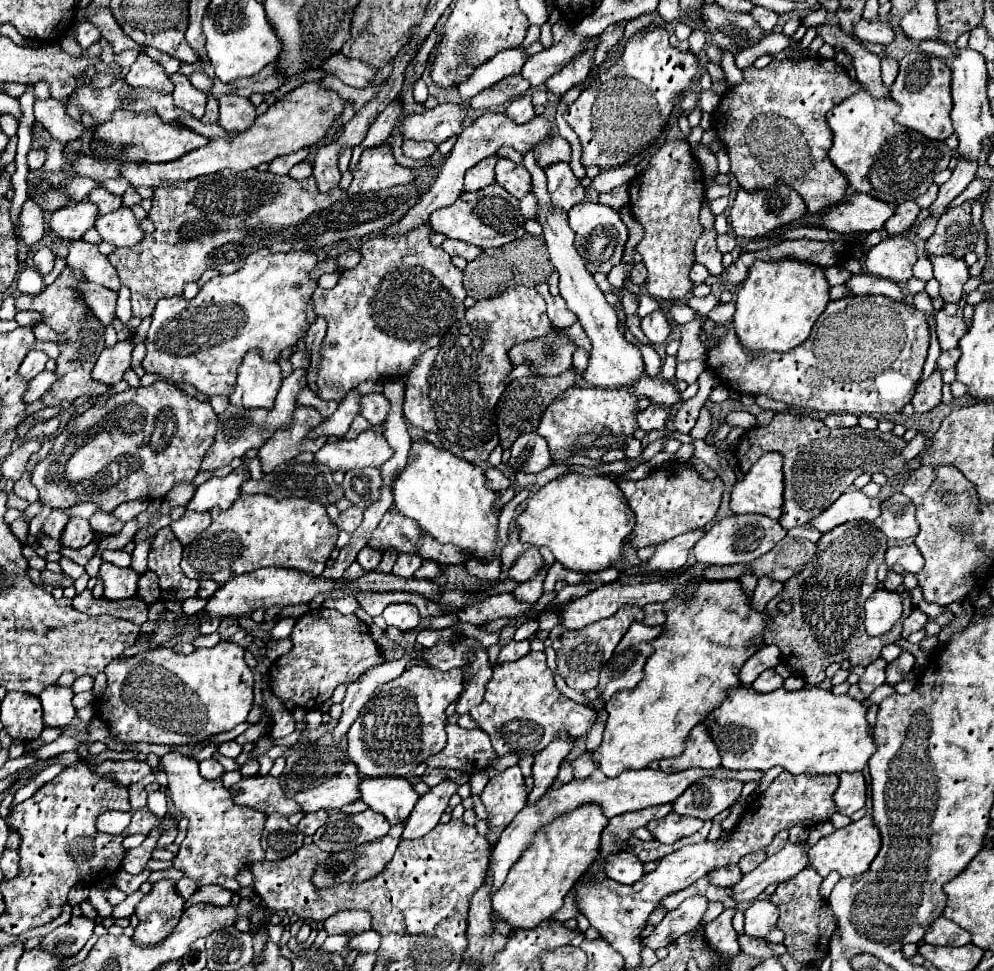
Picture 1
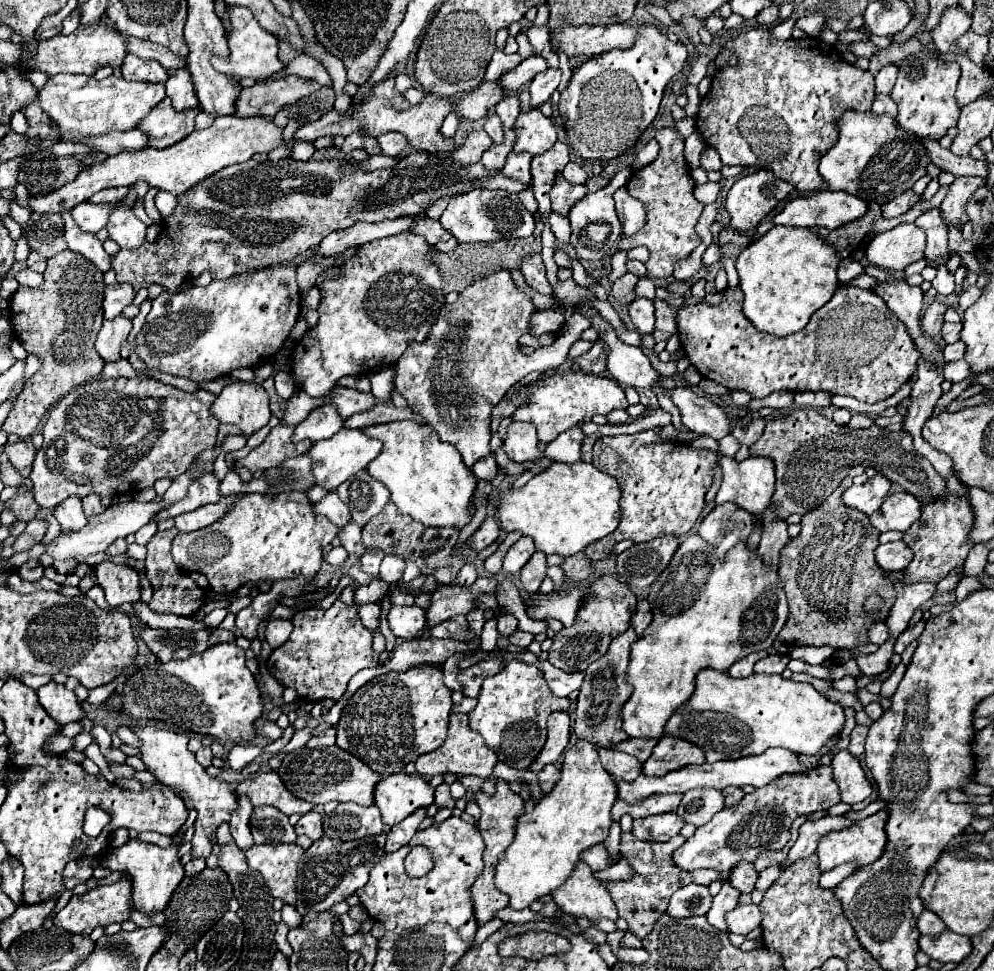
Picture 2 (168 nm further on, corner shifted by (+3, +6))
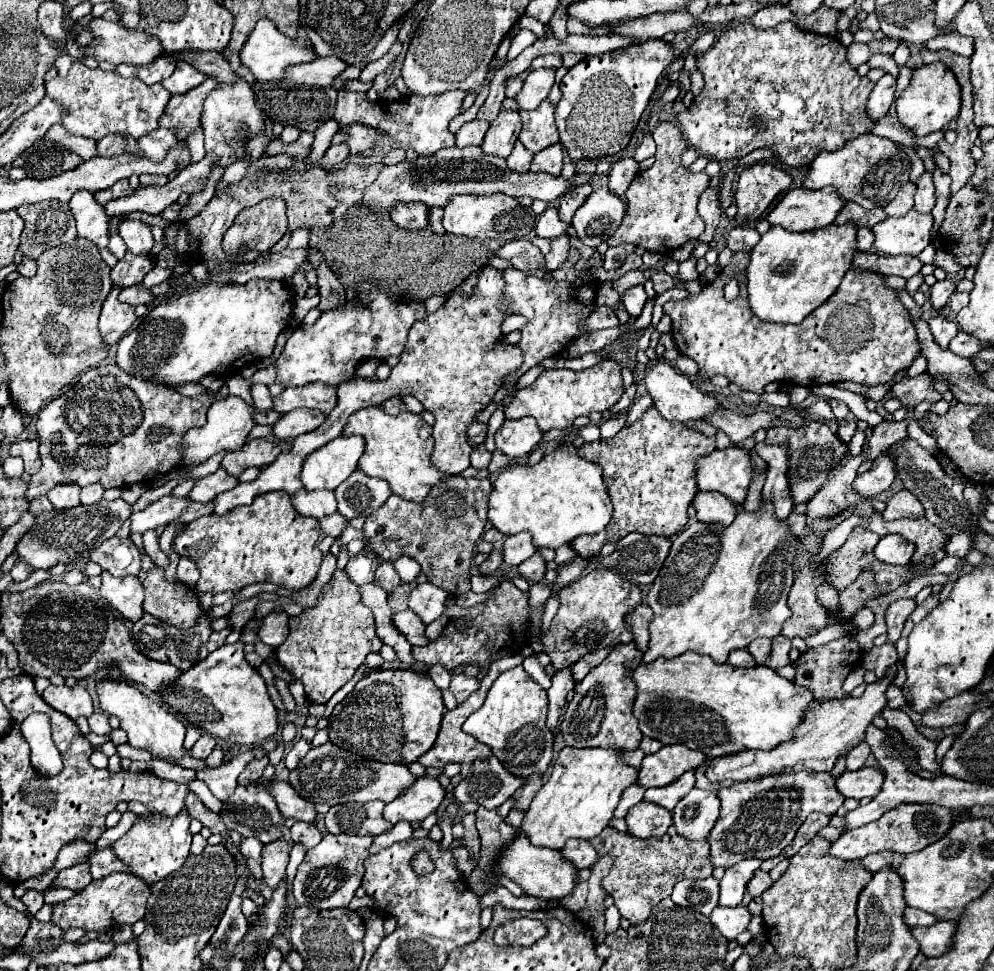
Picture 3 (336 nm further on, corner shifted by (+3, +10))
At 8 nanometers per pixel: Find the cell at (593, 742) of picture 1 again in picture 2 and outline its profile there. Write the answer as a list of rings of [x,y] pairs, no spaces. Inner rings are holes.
[[[577,740],[565,754],[561,770],[559,784],[535,804],[531,814],[519,818],[515,840],[497,864],[495,884],[509,896],[509,906],[515,910],[531,906],[565,884],[579,862],[579,854],[585,848],[605,842],[611,828],[611,806],[617,800],[617,788],[609,772],[603,770],[593,744]]]

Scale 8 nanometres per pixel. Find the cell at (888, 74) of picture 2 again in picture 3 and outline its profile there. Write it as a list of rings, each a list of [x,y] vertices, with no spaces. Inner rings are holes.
[[[885,74],[873,88],[869,100],[867,100],[867,116],[875,122],[875,120],[881,120],[891,102],[893,102],[893,94],[895,94],[895,82],[897,78],[893,78],[891,74]]]

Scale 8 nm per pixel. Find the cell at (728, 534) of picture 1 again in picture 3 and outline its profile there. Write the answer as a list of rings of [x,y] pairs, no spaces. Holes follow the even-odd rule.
[[[697,492],[697,496],[693,498],[693,506],[697,510],[697,520],[701,522],[731,524],[737,514],[735,504],[719,492]]]

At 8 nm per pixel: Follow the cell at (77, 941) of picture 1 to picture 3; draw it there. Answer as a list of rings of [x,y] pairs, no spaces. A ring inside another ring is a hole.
[[[113,872],[101,880],[93,880],[85,890],[77,892],[73,898],[65,902],[53,904],[51,922],[61,930],[81,928],[81,930],[111,930],[121,924],[135,924],[145,916],[145,904],[149,898],[149,886],[125,872]]]

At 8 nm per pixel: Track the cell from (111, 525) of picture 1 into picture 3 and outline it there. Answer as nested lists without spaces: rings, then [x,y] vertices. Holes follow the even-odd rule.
[[[91,484],[91,486],[85,486],[81,488],[81,504],[95,504],[101,500],[105,488],[101,484]]]

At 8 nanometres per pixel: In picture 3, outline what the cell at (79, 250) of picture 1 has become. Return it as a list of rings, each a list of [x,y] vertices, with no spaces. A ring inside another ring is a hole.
[[[81,190],[71,198],[69,208],[77,220],[79,236],[93,240],[97,248],[105,248],[109,240],[109,232],[107,232],[109,216],[105,216],[105,208],[97,204],[95,196],[91,192]]]

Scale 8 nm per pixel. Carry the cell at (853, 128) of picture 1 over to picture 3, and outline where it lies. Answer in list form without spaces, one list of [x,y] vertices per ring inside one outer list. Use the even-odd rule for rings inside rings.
[[[863,134],[855,140],[849,140],[835,152],[821,152],[809,166],[803,188],[819,190],[823,186],[833,186],[841,200],[857,202],[865,210],[871,210],[887,206],[899,192],[901,184],[909,182],[909,172],[911,162],[907,154],[897,150],[895,142],[891,142],[889,138],[879,138],[875,134]]]

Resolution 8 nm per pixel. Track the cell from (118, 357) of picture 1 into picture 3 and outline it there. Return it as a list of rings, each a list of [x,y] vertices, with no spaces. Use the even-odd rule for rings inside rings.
[[[113,286],[113,290],[109,292],[109,296],[103,302],[103,310],[101,310],[101,318],[99,318],[99,330],[101,330],[103,342],[109,346],[117,344],[125,336],[125,332],[133,326],[133,322],[137,320],[135,308],[119,302],[119,298],[117,298],[119,292],[121,292],[121,286]]]

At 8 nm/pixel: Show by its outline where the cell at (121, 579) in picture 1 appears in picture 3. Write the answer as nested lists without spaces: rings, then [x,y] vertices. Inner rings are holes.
[[[109,572],[101,574],[101,596],[115,608],[123,618],[137,622],[143,616],[143,586],[135,576],[115,578]]]

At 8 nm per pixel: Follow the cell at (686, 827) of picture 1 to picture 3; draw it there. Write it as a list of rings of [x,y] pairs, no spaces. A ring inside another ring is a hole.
[[[643,800],[627,812],[625,822],[629,834],[637,838],[651,838],[651,836],[663,836],[673,820],[667,808]]]

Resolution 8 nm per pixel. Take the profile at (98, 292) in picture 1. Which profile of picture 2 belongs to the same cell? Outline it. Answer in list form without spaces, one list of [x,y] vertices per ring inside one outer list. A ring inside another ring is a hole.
[[[115,284],[115,286],[105,286],[105,298],[103,298],[103,312],[107,320],[113,320],[121,314],[125,306],[131,304],[135,296],[135,290],[129,284]]]

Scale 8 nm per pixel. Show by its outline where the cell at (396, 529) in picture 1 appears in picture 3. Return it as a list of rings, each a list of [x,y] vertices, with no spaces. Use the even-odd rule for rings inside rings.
[[[447,476],[431,490],[423,504],[413,504],[401,496],[391,494],[389,500],[367,518],[363,532],[369,538],[371,550],[375,550],[379,558],[395,560],[401,554],[413,556],[429,582],[437,584],[453,596],[461,596],[471,588],[469,566],[473,548],[485,530],[489,492],[489,478],[477,480]]]

